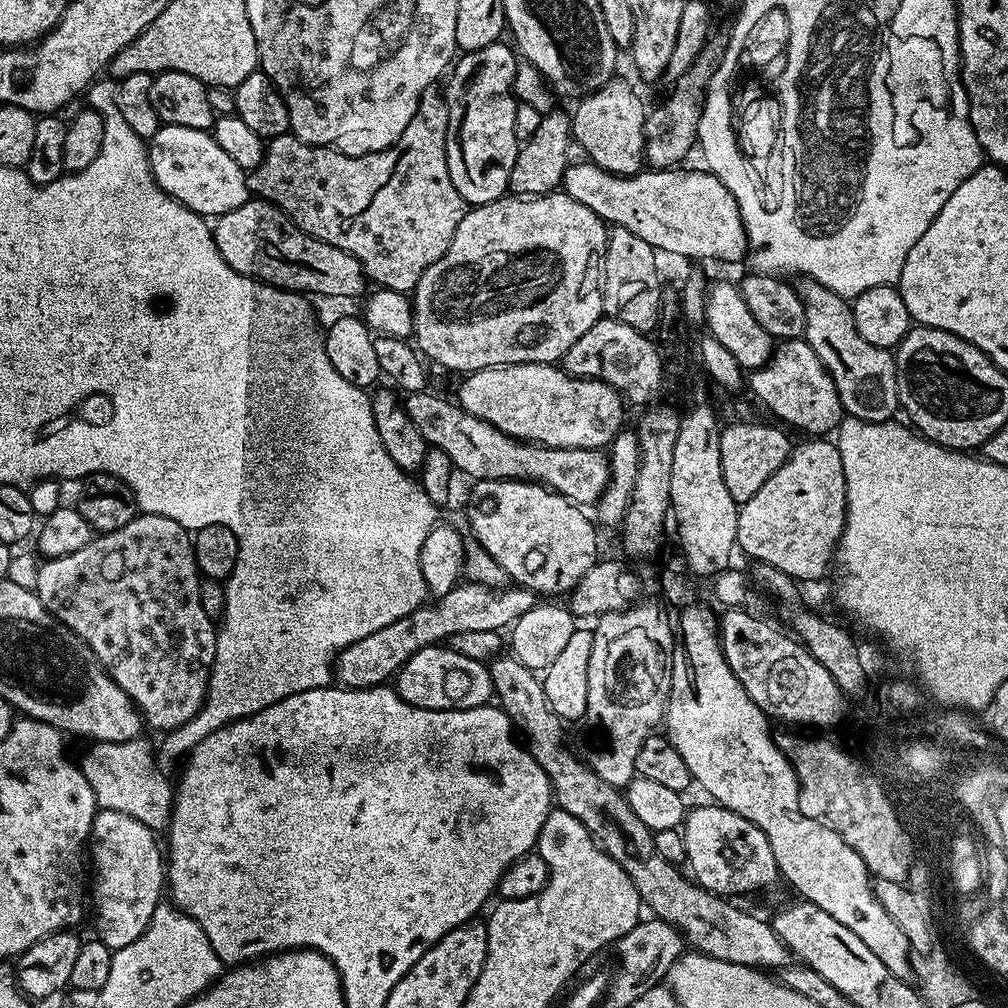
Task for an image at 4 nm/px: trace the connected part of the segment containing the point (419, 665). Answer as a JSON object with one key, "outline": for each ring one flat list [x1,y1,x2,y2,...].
{"outline":[[447,646,419,649,394,676,394,690,402,700,426,710,482,708,493,699,492,679,488,664,466,658]]}

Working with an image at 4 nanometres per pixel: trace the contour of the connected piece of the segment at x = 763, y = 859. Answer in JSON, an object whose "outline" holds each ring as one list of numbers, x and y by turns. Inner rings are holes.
{"outline":[[715,802,700,804,694,807,684,817,682,831,686,842,688,858,687,867,692,867,691,875,697,884,700,884,707,892,714,892,717,896,736,898,739,892,756,892,759,888,768,888,775,880,778,880,778,869,774,850,770,850,770,838,762,834,754,822,742,818,737,812,731,812,728,808,722,808]]}

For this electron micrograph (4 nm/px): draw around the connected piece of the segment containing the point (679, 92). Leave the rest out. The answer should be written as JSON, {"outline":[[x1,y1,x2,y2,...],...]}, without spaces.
{"outline":[[713,34,708,37,706,46,694,58,690,70,682,74,682,78,674,81,672,93,657,106,649,111,644,118,644,158,653,169,675,168,688,156,688,151,693,151,697,143,696,131,698,122,702,118,704,109,704,94,714,70,720,64,720,57,724,55,727,39,722,35]]}

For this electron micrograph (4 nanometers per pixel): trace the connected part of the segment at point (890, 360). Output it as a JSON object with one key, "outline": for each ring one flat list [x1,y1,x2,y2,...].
{"outline":[[804,278,799,282,798,291,806,314,803,339,834,378,845,413,866,422,892,420,900,408,895,355,889,349,870,346,870,342,858,334,851,303,845,297,826,290,817,280]]}

